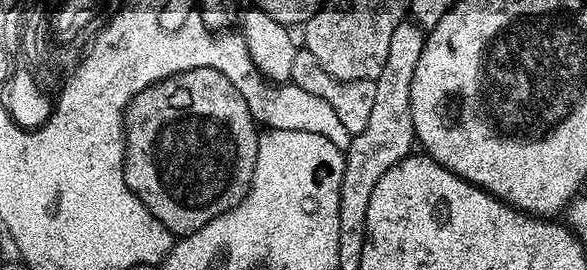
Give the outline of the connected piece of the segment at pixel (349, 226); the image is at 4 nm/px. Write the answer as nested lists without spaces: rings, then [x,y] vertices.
[[[407,18],[395,26],[395,35],[391,37],[391,54],[387,54],[383,74],[379,74],[375,81],[375,103],[371,118],[367,121],[367,130],[356,133],[349,141],[339,206],[339,222],[344,226],[346,237],[362,231],[367,218],[367,202],[371,202],[371,190],[375,190],[375,182],[379,182],[379,178],[383,178],[391,166],[414,151],[411,82],[415,78],[415,66],[419,66],[419,54],[423,54],[426,35],[426,29],[413,18]]]

